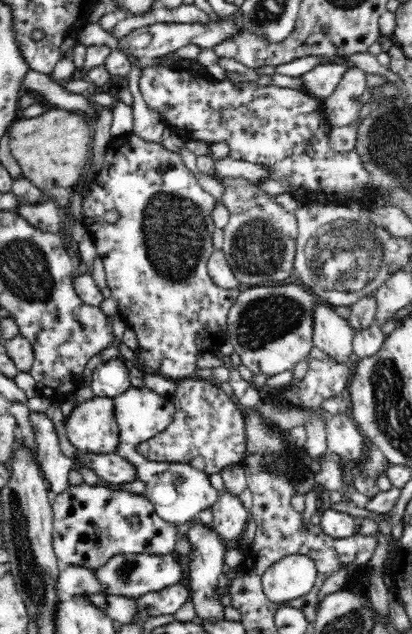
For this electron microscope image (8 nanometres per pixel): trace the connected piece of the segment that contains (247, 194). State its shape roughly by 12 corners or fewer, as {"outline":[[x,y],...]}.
{"outline":[[218,178],[222,252],[242,288],[293,274],[296,214]]}

